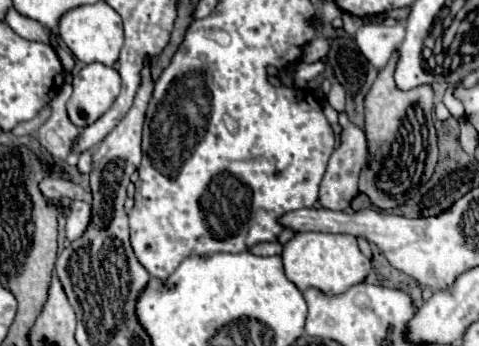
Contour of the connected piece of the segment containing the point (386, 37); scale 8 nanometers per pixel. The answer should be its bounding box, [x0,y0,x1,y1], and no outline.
[355,23,405,69]

